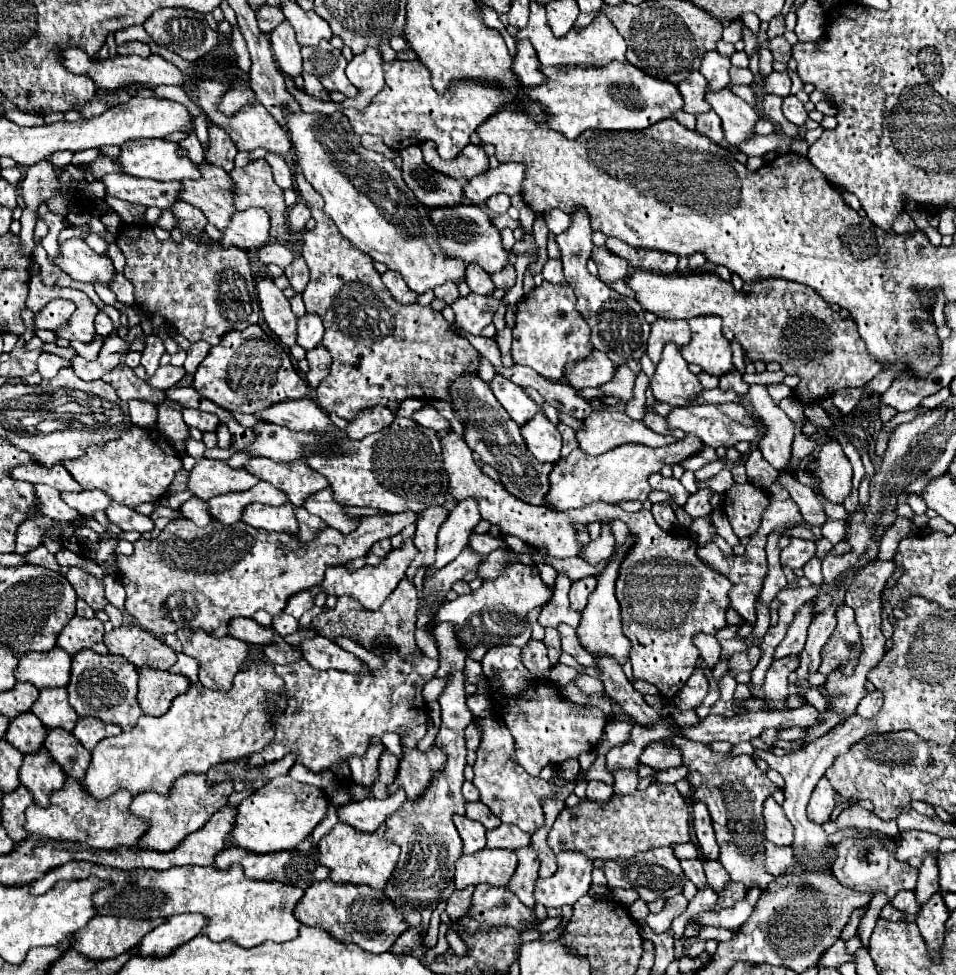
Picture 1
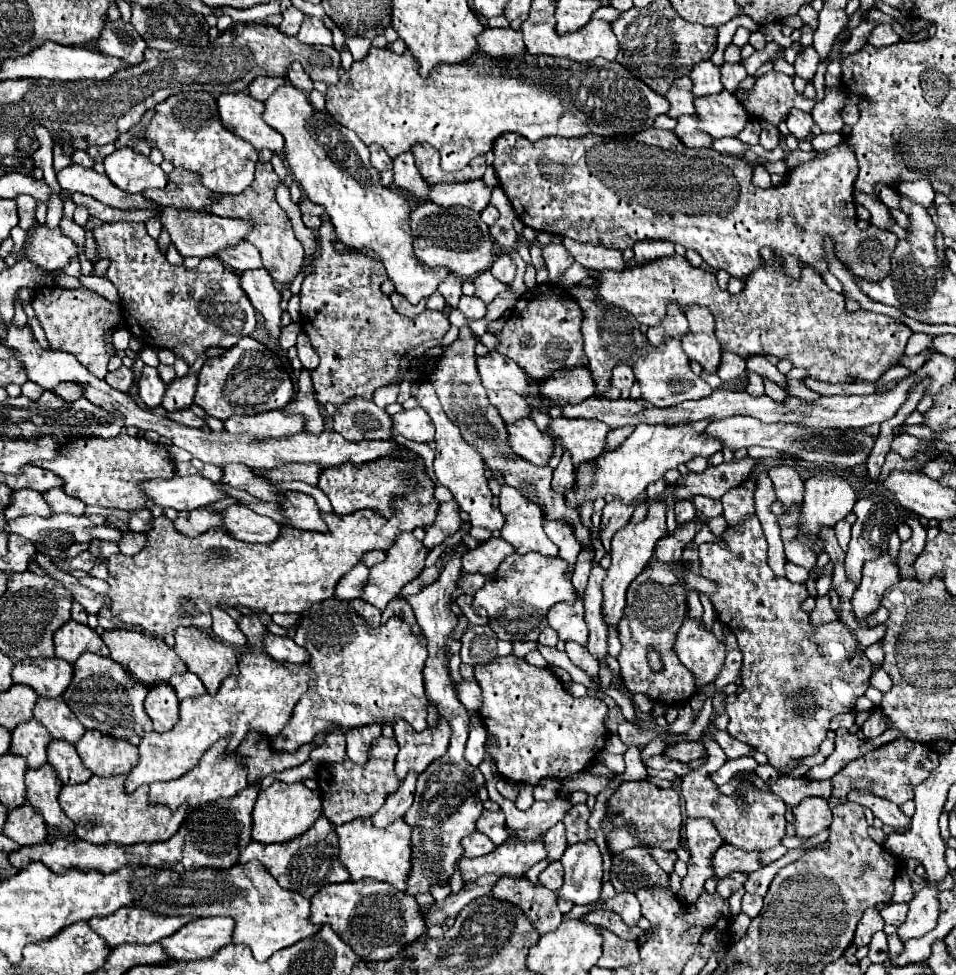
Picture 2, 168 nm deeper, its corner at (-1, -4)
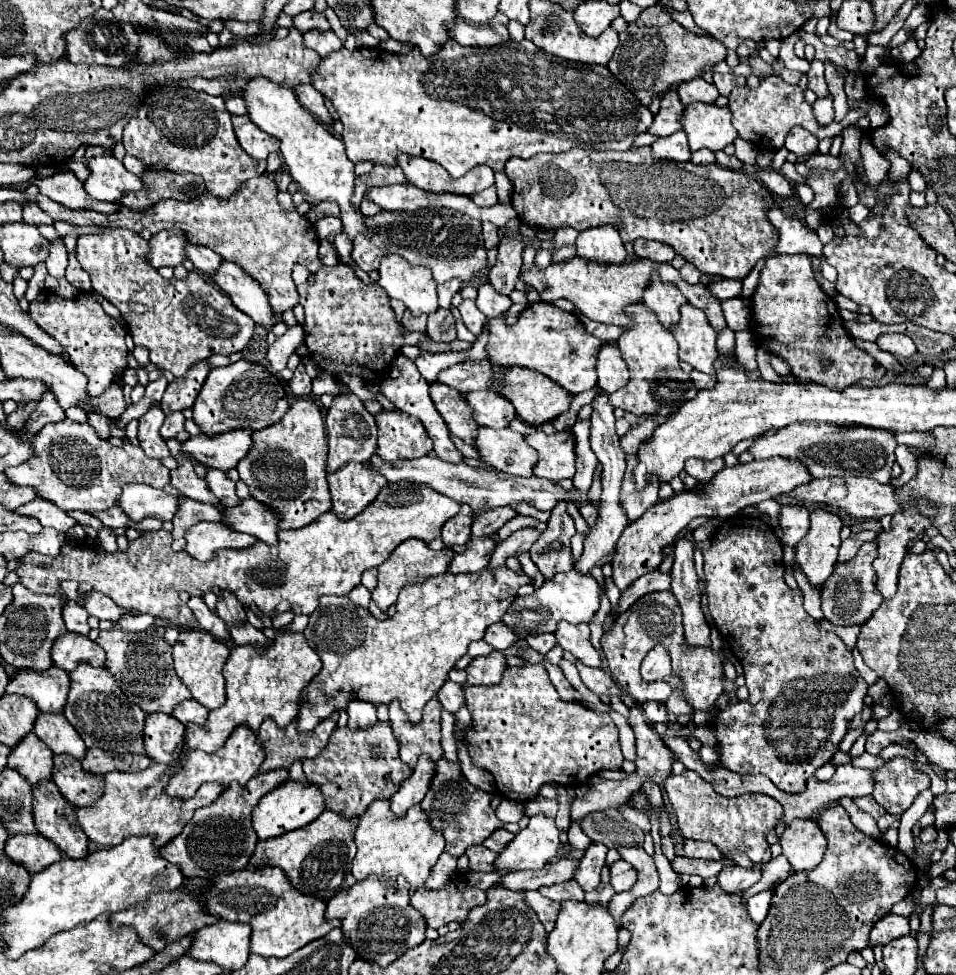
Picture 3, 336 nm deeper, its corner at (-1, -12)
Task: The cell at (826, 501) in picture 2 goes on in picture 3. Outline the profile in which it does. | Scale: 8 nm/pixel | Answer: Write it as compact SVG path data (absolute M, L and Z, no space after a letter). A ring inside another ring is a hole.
M815 509L811 513L811 529L795 549L797 565L817 589L821 589L821 585L833 573L833 563L837 561L837 551L841 545L841 527L843 521L837 515L825 509Z

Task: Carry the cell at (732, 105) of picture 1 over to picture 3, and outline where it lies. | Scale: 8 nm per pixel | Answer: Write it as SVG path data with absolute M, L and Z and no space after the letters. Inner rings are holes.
M691 103L681 117L683 131L689 139L689 149L719 151L737 139L737 131L731 127L729 107L717 107L709 103Z

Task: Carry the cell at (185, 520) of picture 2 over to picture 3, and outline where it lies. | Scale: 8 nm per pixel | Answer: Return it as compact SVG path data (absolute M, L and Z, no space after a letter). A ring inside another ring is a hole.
M183 497L179 501L179 511L175 513L175 519L173 519L173 551L183 551L185 531L199 521L219 521L217 509Z

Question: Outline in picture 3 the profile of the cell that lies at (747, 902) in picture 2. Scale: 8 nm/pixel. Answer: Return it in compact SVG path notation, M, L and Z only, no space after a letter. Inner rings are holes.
M763 891L763 893L757 893L753 897L747 899L747 909L749 909L749 915L755 923L761 923L765 917L767 917L767 911L769 911L769 905L771 905L771 897L773 897L773 891Z

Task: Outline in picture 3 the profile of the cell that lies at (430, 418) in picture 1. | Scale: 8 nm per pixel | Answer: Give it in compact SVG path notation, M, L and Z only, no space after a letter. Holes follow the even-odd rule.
M381 411L377 421L377 457L383 461L417 459L433 451L433 441L423 423L403 411Z

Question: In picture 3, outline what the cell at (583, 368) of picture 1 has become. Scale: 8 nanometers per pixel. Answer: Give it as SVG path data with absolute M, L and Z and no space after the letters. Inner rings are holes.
M499 367L495 371L495 381L499 387L497 395L501 395L509 403L513 403L517 417L531 427L539 427L547 421L553 421L555 417L559 417L561 413L565 413L569 409L569 403L573 399L573 395L569 391L563 391L563 387L551 383L551 379L547 379L545 375L539 375L535 371L527 371L521 367Z

